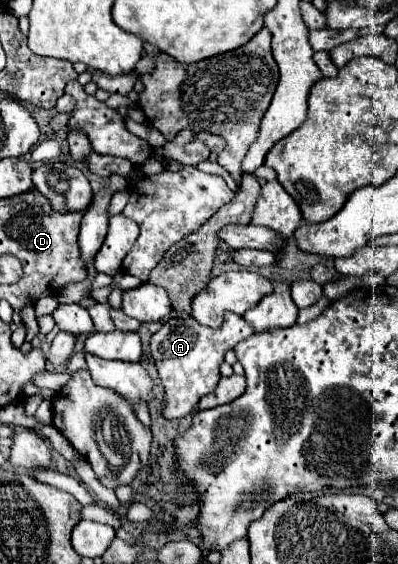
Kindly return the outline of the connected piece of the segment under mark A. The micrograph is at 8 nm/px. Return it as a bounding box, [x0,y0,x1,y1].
[150,314,250,420]

